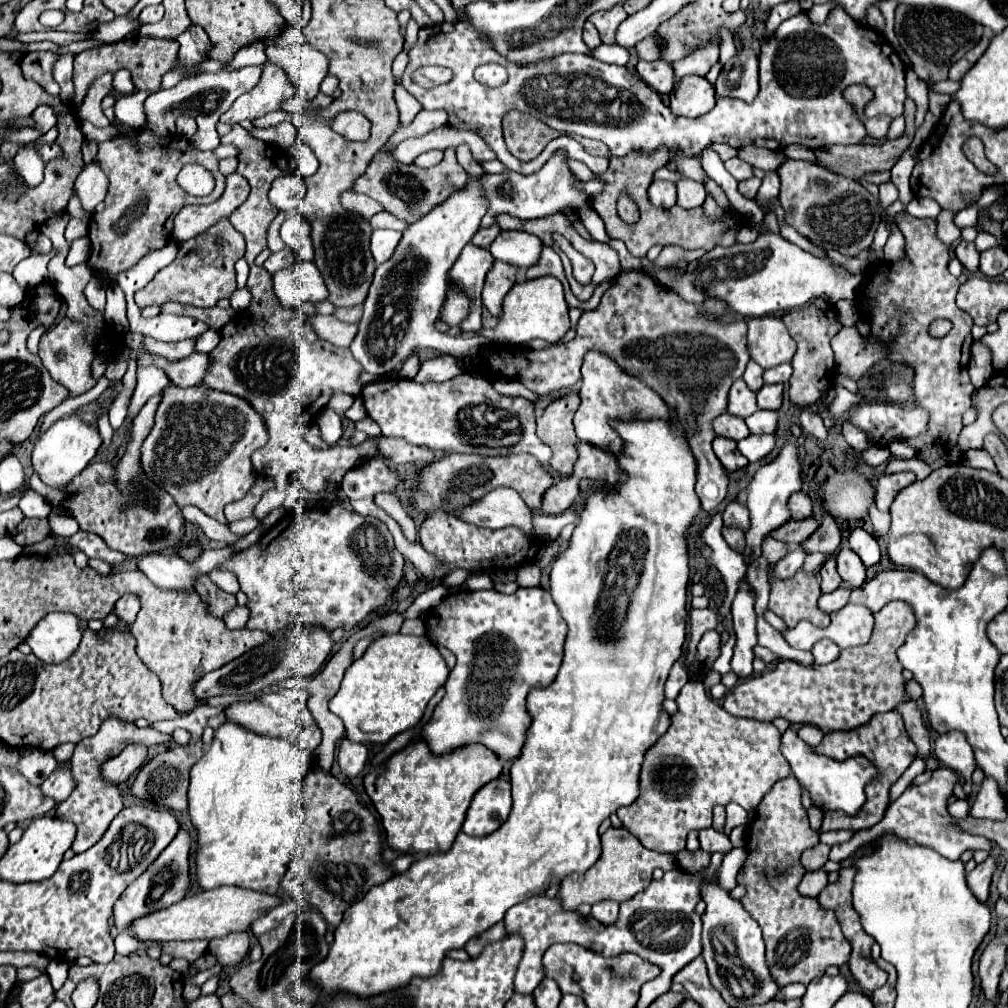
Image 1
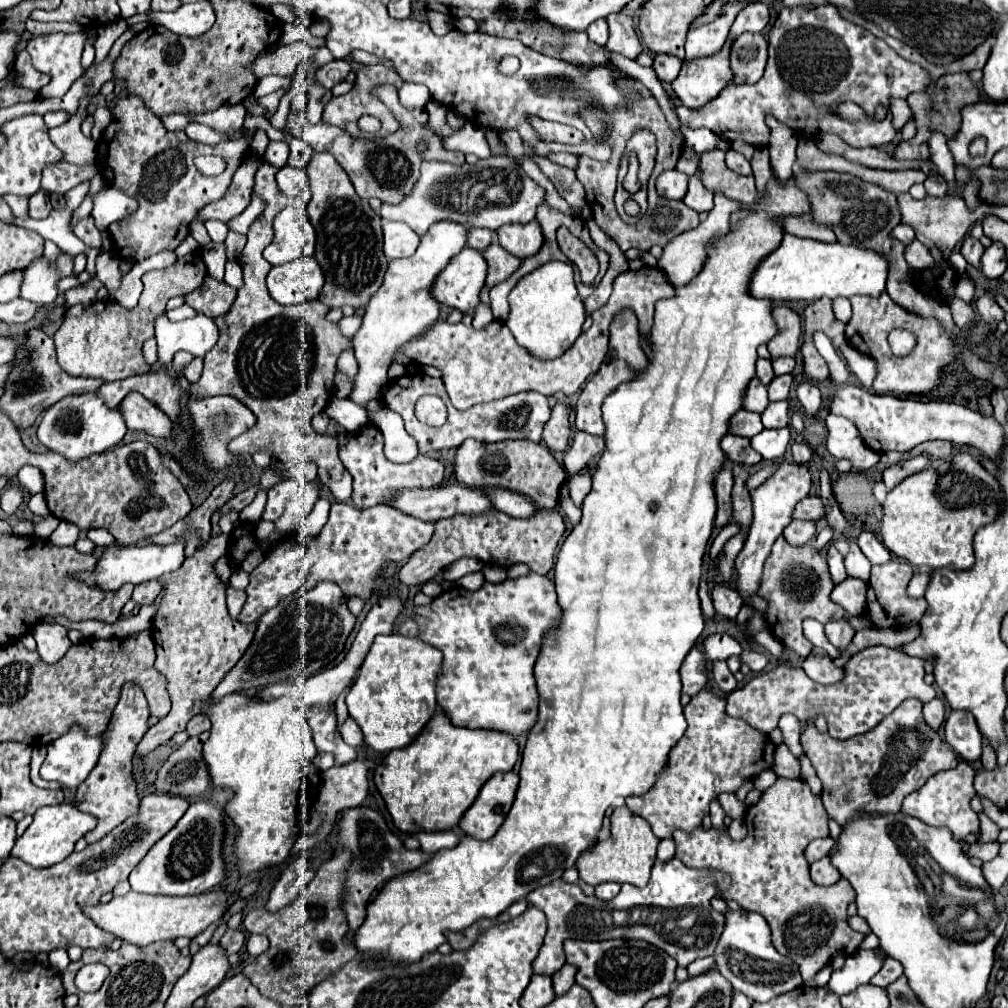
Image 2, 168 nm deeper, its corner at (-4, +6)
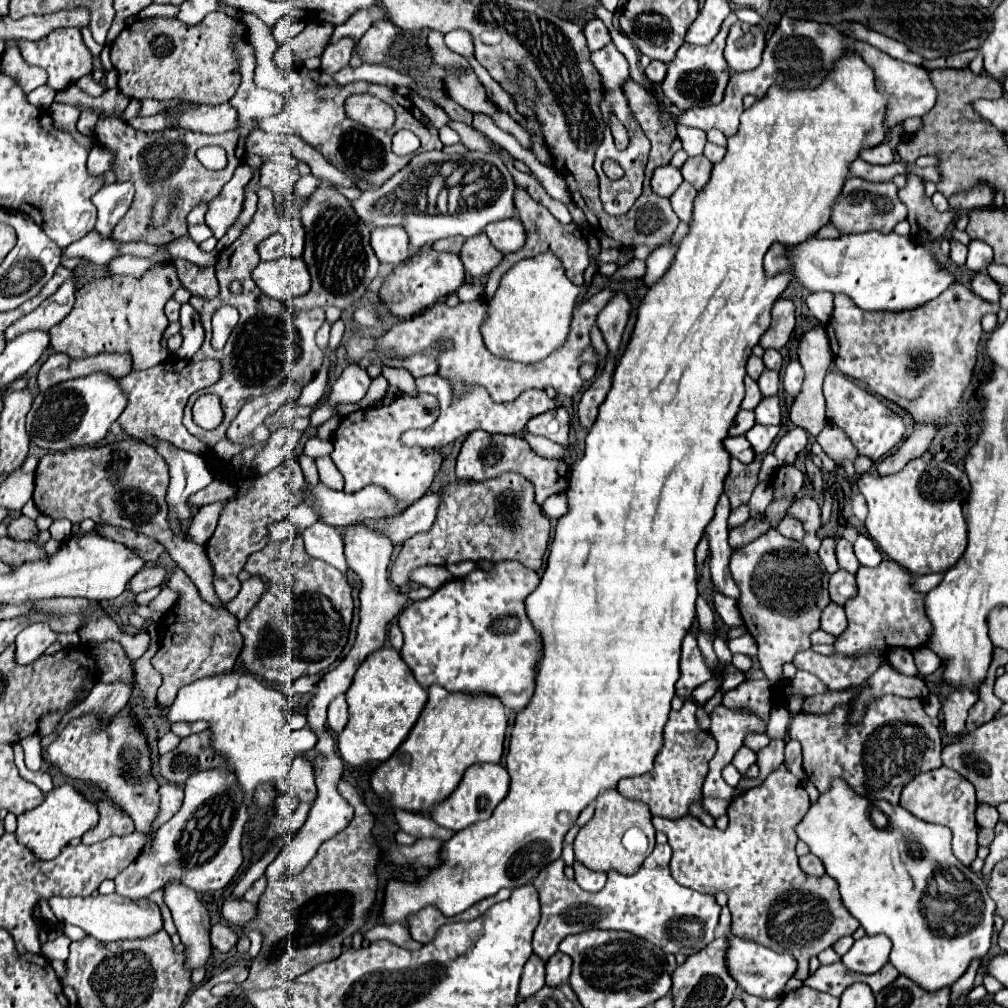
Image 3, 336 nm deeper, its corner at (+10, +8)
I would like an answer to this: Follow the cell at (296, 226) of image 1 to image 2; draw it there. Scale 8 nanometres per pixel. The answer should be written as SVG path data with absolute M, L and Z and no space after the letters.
M286 206L276 218L274 218L274 242L298 242L304 250L304 256L314 254L314 242L316 234L310 226L310 218L304 210L296 210L294 206Z

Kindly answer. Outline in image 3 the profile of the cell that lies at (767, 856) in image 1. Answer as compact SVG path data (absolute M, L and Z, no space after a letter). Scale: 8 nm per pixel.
M782 764L780 768L772 770L764 784L742 792L736 796L728 806L728 828L706 828L700 820L692 818L690 814L678 818L678 820L666 820L660 816L652 818L652 824L658 832L666 834L668 844L672 848L672 860L670 860L670 872L672 878L686 888L716 894L718 890L724 890L728 894L728 906L732 914L732 932L736 936L742 936L742 940L756 940L756 944L762 944L766 948L772 948L774 952L786 952L792 954L798 960L798 972L796 978L802 982L808 978L808 960L822 950L830 948L838 938L850 936L860 926L858 920L846 912L838 882L824 874L824 876L806 876L802 868L798 866L796 856L796 842L798 836L794 832L796 824L802 820L810 806L808 794L802 786L802 782Z

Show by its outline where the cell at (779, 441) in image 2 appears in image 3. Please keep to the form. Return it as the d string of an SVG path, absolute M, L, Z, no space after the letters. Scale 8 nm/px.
M756 424L756 426L750 428L750 432L746 432L746 438L750 440L754 452L762 454L776 440L778 432L780 432L780 426L762 426L762 424Z

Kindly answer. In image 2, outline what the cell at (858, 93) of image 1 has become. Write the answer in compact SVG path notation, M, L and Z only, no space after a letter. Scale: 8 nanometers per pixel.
M890 98L890 114L892 114L892 126L896 126L896 130L900 130L912 116L906 100L898 100L898 98Z

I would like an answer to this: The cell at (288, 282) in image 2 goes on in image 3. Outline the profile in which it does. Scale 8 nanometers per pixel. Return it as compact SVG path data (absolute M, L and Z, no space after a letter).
M294 256L260 262L252 270L252 280L266 296L276 300L304 296L310 290L310 274L306 262Z

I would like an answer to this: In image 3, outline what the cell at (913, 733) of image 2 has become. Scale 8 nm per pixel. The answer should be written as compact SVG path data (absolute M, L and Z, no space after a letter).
M894 694L882 696L866 708L864 718L856 724L852 724L848 720L850 710L852 708L848 704L842 704L842 706L834 708L828 714L798 712L790 720L788 736L802 744L806 776L808 776L810 782L816 784L816 788L820 792L828 790L830 782L834 778L842 778L858 794L862 794L866 798L876 798L876 800L880 798L880 800L888 800L890 804L898 804L902 788L908 782L912 782L916 774L942 766L942 760L940 760L940 750L942 750L940 726L942 726L942 720L940 718L930 718L924 712L924 700L920 700L920 698L900 698L900 696L894 696Z

